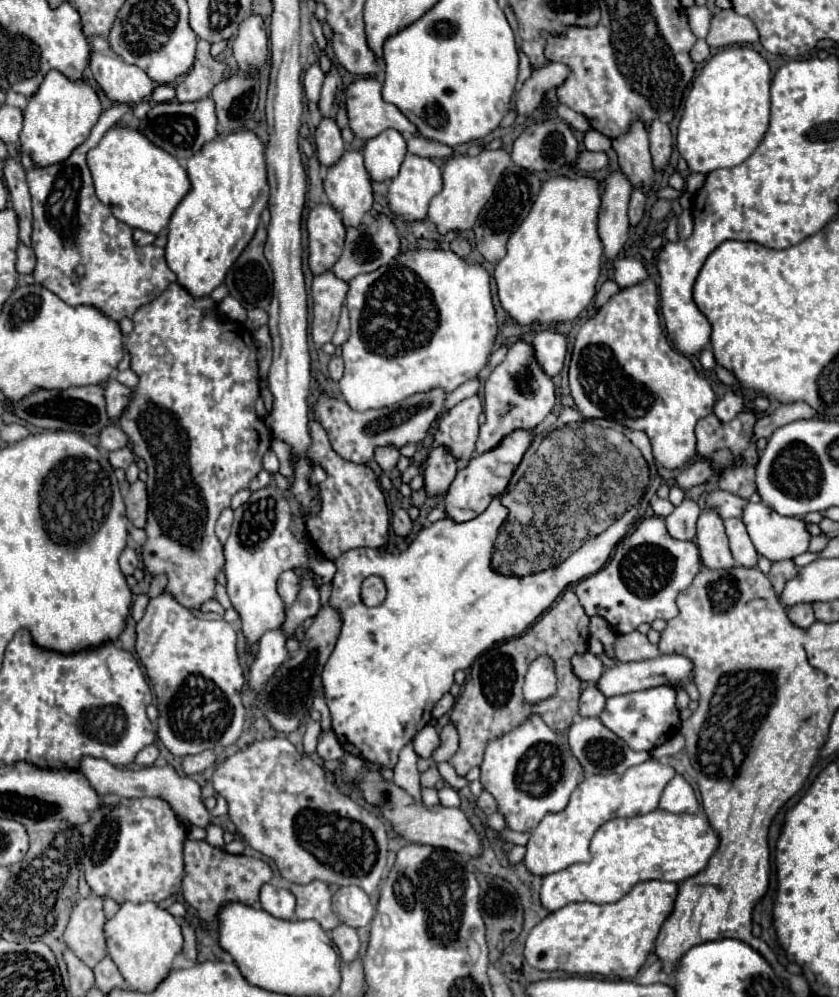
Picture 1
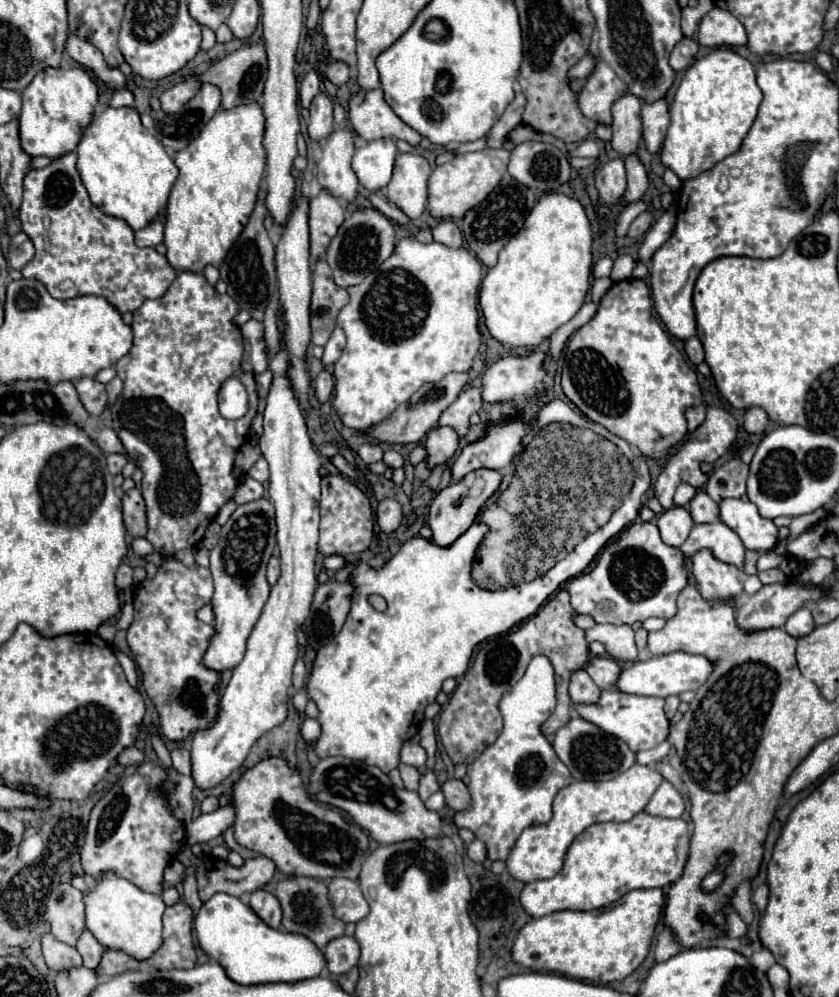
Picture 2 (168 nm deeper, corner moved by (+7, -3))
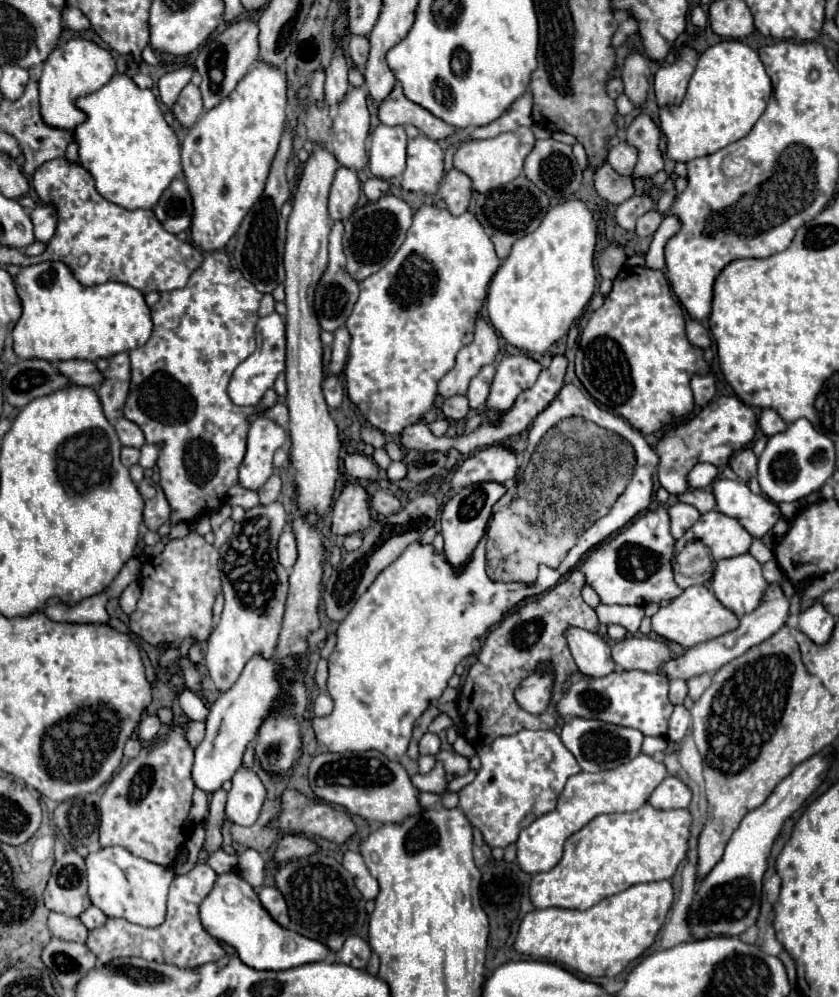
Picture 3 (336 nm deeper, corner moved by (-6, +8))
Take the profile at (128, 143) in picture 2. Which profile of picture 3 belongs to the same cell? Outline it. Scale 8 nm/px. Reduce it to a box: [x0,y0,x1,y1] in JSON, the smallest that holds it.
[74,74,182,210]

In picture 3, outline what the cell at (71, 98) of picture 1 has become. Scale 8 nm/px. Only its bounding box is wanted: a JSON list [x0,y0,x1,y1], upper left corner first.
[38,38,116,130]

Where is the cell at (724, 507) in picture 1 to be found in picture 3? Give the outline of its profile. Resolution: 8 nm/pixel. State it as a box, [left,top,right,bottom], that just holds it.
[678,488,716,512]

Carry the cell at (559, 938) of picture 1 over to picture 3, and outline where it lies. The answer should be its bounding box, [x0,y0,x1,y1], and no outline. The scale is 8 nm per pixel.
[514,880,672,976]

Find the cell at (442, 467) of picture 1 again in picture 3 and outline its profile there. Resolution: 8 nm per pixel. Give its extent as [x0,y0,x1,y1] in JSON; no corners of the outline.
[442,396,470,422]

